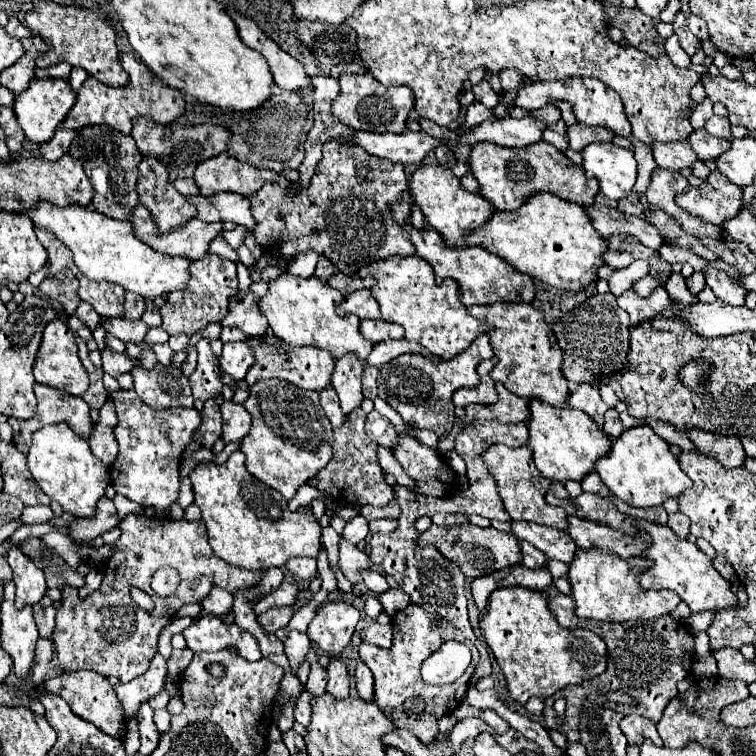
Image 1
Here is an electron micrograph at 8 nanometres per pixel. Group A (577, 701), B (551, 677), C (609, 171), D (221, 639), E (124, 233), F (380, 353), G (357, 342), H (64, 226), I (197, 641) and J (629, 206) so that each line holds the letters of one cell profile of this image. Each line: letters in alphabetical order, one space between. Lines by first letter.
A
B
C
D I
E H
F
G
J

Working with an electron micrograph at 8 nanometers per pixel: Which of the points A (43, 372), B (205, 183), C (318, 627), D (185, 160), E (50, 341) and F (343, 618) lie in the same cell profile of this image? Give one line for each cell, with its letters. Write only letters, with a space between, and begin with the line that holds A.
A E
B
C F
D

